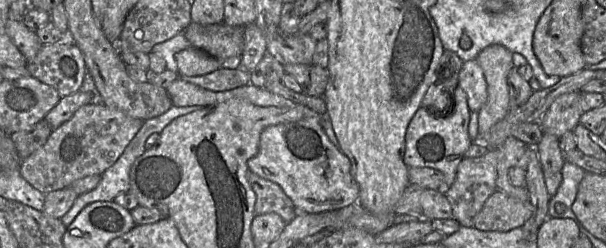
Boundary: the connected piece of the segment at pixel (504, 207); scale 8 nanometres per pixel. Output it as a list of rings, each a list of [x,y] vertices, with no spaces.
[[[496,190],[475,216],[473,227],[482,231],[510,231],[521,227],[532,215],[531,203]]]

